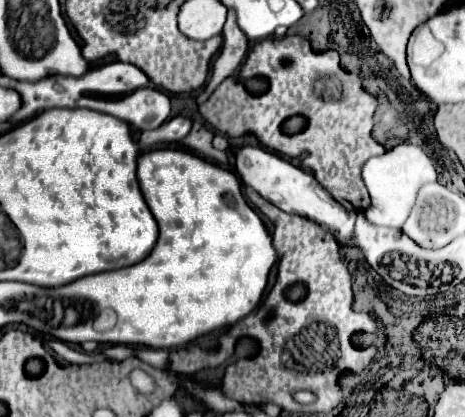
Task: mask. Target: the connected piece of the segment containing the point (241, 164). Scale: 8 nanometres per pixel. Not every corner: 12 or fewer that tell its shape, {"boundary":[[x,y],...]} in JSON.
{"boundary":[[261,147],[233,151],[245,185],[285,213],[353,237],[355,213]]}

